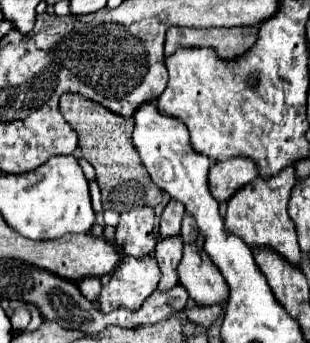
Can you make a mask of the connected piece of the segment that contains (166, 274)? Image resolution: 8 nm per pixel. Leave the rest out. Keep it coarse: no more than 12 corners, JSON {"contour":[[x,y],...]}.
{"contour":[[180,235],[164,237],[156,245],[162,271],[158,289],[178,283],[178,263],[184,253]]}

